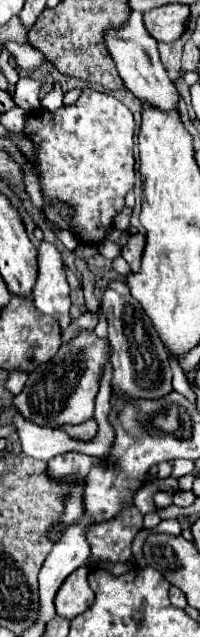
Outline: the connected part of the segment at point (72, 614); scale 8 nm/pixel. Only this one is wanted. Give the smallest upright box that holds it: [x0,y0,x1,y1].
[55,567,93,619]

